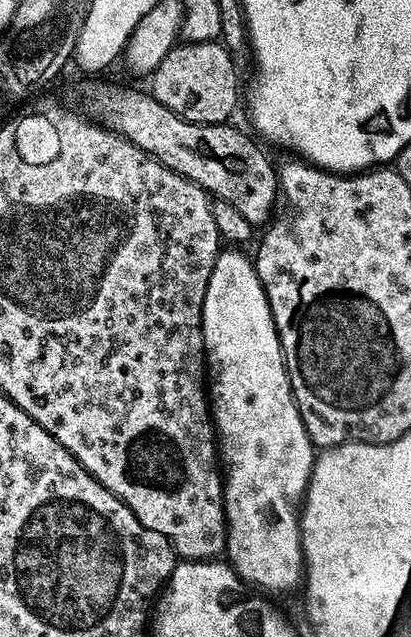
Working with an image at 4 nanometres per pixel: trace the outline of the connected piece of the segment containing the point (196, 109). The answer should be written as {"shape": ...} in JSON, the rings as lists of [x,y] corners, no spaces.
{"shape":[[[183,41],[168,52],[151,75],[151,97],[189,122],[225,125],[231,121],[230,116],[238,102],[238,78],[233,57],[235,55],[221,41]]]}

